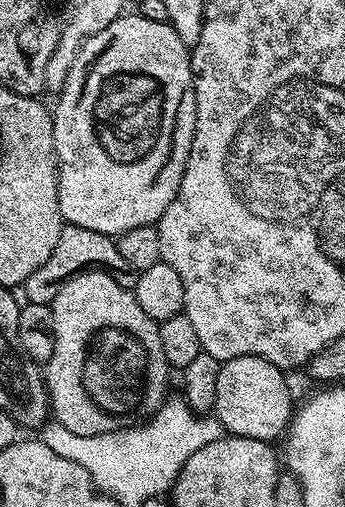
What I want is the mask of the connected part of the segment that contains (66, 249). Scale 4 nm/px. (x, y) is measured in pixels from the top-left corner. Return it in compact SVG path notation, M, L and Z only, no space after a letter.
M69 225L63 226L60 233L60 241L56 241L56 249L52 249L52 257L32 273L24 284L26 290L26 303L48 303L51 304L58 292L58 286L66 282L71 276L84 270L103 271L110 275L120 285L133 289L139 277L139 271L132 269L128 261L124 261L117 242L111 236L104 233L96 233L92 229L80 229Z

